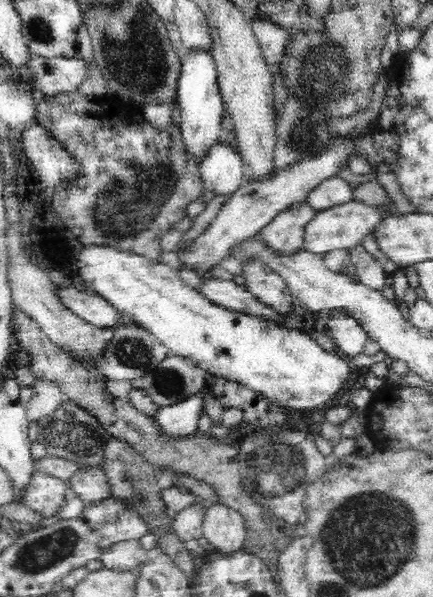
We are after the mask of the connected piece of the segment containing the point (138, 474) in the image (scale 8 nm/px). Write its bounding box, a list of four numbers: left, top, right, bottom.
[101,438,196,581]

